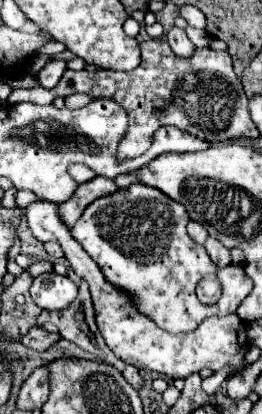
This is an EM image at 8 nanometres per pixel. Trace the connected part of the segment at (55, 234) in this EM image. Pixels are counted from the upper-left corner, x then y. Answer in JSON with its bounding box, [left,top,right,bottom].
[26,201,246,379]

